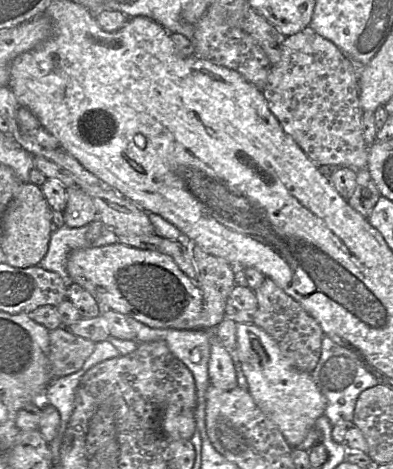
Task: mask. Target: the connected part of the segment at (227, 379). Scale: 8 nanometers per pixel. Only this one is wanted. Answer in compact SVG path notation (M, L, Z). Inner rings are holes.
M213 336L208 361L210 384L221 390L232 390L238 386L233 360L223 344Z

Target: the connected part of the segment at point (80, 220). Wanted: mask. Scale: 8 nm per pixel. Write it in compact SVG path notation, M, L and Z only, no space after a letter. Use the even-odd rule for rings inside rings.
M79 187L66 188L66 198L63 214L67 227L80 228L98 218L94 202Z

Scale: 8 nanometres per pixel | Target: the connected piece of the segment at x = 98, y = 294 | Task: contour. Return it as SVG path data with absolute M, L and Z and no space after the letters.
M122 243L96 248L77 249L70 253L66 268L73 283L86 289L103 309L114 310L155 329L200 329L203 295L172 257L153 250L138 249Z

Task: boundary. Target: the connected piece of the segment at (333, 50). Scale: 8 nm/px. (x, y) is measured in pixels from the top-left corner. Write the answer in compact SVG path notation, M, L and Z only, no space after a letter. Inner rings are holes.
M310 26L285 38L280 61L272 66L263 95L282 129L317 166L367 168L369 147L363 138L359 71L330 40Z

